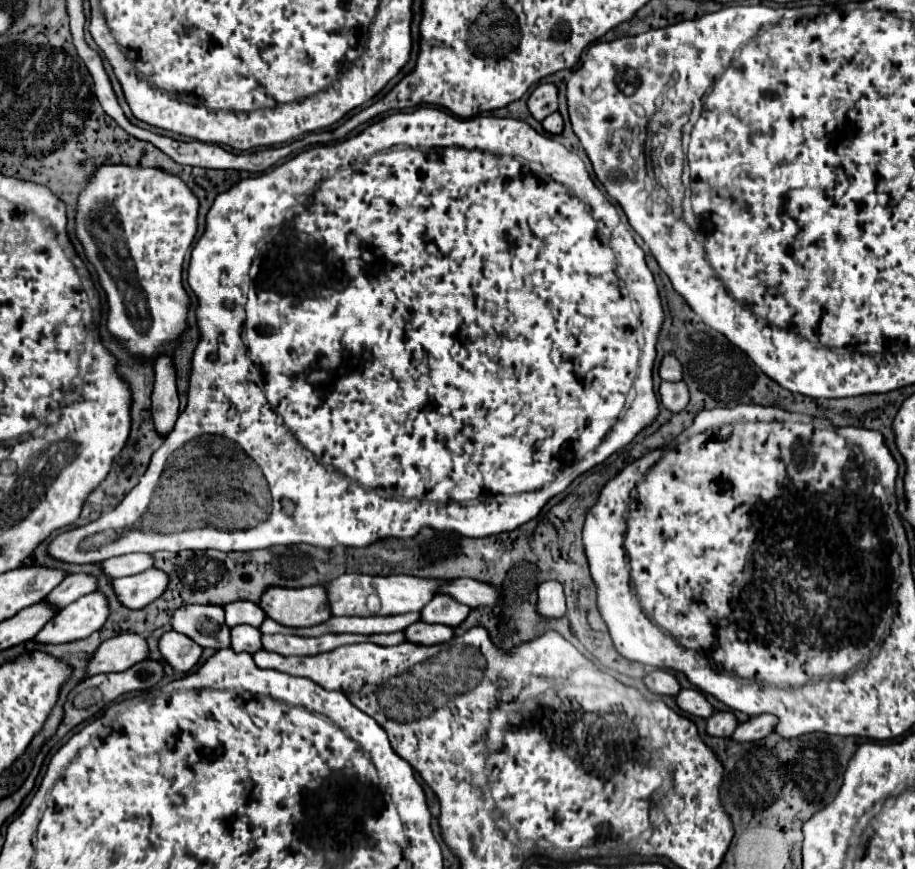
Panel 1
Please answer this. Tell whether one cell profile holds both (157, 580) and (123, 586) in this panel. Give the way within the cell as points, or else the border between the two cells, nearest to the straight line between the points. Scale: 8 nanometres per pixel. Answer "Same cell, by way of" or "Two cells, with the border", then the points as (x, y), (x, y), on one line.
Same cell, by way of (140, 581)

